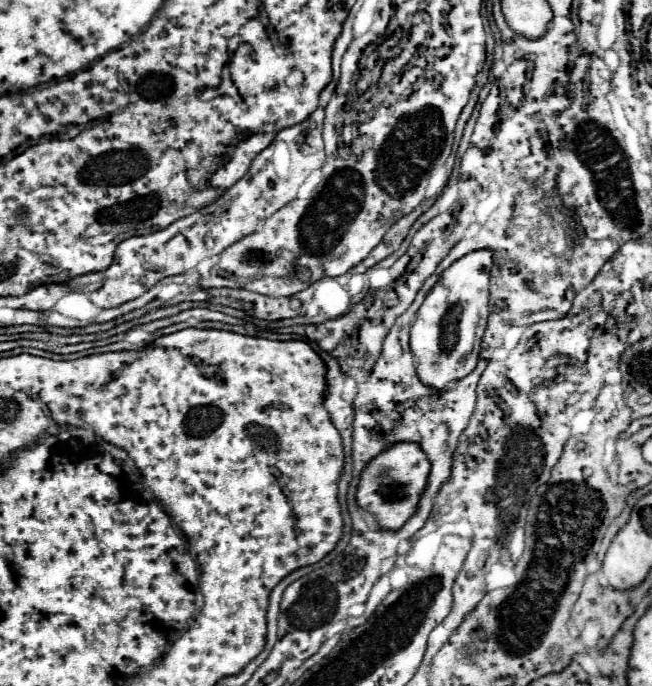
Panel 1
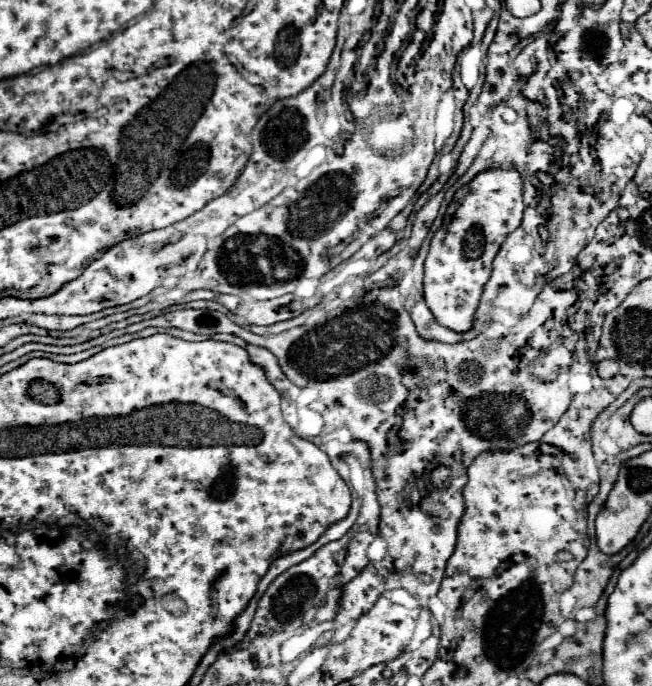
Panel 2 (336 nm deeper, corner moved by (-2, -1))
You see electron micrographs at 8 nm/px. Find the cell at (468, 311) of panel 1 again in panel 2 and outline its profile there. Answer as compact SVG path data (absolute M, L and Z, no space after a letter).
M499 166L479 172L469 184L461 186L447 206L443 226L435 232L425 260L425 300L439 324L467 332L473 326L475 310L499 244L523 218L523 184L513 166Z

